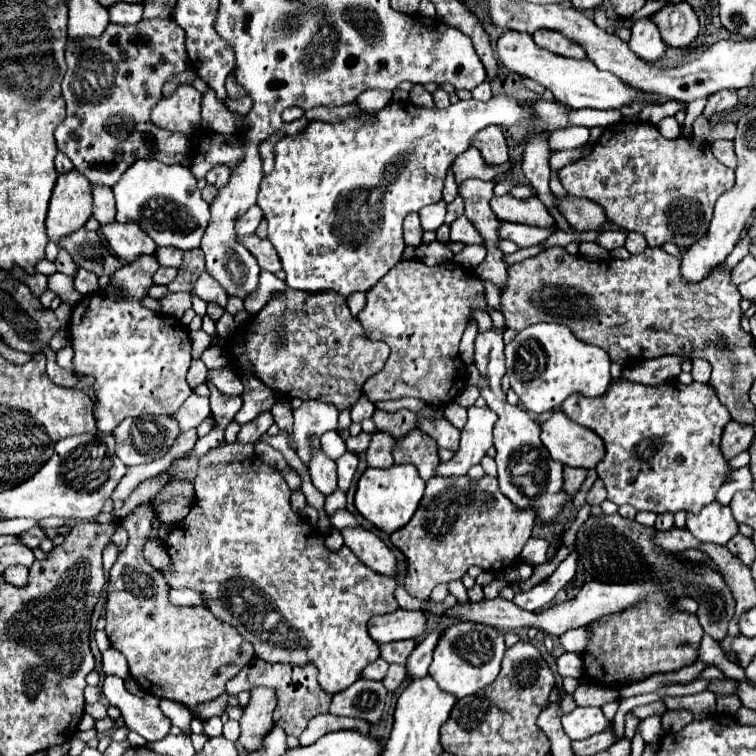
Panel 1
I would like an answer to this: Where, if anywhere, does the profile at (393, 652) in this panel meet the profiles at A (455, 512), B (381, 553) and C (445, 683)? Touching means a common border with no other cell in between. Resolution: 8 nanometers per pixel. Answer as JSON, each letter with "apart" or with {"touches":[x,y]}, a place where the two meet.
{"A":"apart","B":"apart","C":"apart"}

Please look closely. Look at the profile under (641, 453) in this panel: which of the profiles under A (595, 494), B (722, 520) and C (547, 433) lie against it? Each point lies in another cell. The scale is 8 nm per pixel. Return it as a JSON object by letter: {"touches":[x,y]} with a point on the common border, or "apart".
{"A":{"touches":[604,486]},"B":{"touches":[701,507]},"C":{"touches":[589,428]}}

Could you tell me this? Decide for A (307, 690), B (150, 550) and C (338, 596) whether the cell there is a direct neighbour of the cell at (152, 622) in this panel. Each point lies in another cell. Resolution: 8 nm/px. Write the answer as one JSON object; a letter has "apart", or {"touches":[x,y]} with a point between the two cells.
{"A":{"touches":[237,673]},"B":{"touches":[146,560]},"C":{"touches":[233,626]}}

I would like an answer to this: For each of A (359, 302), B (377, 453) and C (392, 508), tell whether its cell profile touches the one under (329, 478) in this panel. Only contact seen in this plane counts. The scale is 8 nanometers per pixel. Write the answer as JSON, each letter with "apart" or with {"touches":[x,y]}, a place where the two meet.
{"A":"apart","B":"apart","C":"apart"}

